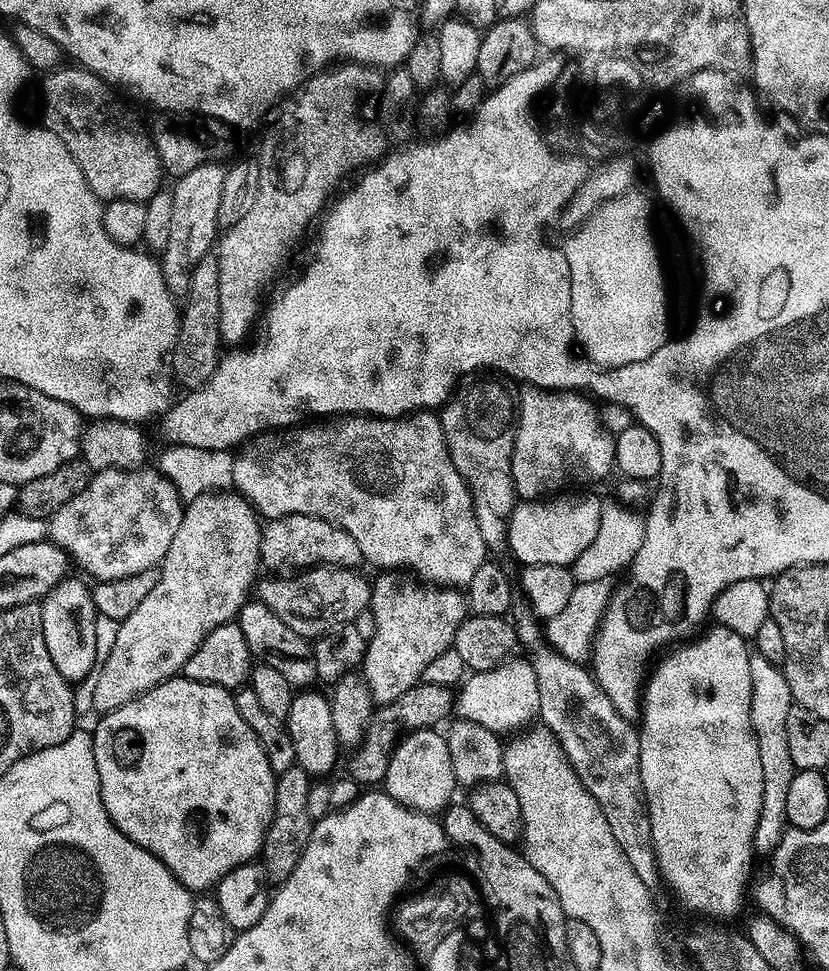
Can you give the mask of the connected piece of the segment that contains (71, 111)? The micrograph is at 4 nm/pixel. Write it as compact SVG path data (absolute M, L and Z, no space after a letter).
M61 66L52 69L43 77L44 80L44 120L43 127L47 128L61 140L70 150L74 162L82 170L90 190L101 201L109 200L138 200L147 202L153 194L161 191L160 176L162 169L160 159L156 153L156 145L147 135L139 136L128 128L116 124L112 117L112 104L108 100L92 100L92 96L104 96L110 92L101 76L95 76L89 68L79 66Z

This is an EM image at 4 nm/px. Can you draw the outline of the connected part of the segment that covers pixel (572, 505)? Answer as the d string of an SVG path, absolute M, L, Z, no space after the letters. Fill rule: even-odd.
M560 494L555 498L541 498L538 500L526 500L517 503L515 510L512 512L512 517L508 519L508 543L506 545L507 551L512 551L518 559L521 560L521 565L527 566L530 564L563 564L565 566L571 566L575 559L578 558L590 542L595 540L595 535L598 534L600 509L602 505L601 498L596 496L568 496L572 494Z

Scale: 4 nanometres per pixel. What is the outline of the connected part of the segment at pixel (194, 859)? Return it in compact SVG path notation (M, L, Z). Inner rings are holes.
M187 678L164 680L146 694L118 706L113 712L103 713L99 719L96 728L91 729L94 762L98 766L102 802L110 814L112 824L118 826L118 830L122 830L122 834L126 834L130 842L142 846L142 850L157 856L172 871L174 878L182 882L184 888L193 894L207 893L204 891L207 888L208 891L215 889L220 880L226 878L226 874L230 874L238 866L255 861L261 855L264 835L272 825L276 805L277 773L272 771L270 762L266 762L266 750L262 750L254 730L250 730L250 726L246 726L246 721L242 719L242 714L238 714L236 697L229 689Z

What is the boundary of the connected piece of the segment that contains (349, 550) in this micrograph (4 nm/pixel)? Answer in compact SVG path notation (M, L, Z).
M293 514L263 525L260 538L260 563L268 570L303 570L321 564L338 568L356 568L362 557L358 542L336 524L317 516Z

